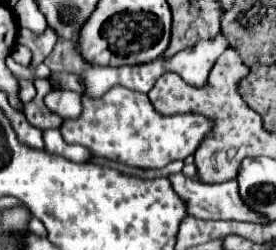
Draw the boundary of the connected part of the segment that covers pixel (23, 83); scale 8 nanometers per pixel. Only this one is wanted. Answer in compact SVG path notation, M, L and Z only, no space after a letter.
M19 80L19 98L23 103L29 103L36 95L34 84L27 80Z

